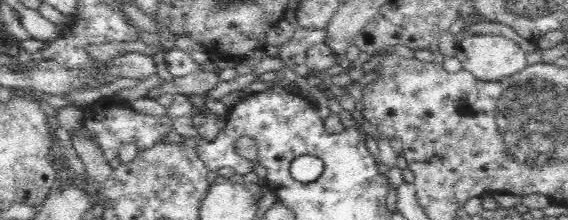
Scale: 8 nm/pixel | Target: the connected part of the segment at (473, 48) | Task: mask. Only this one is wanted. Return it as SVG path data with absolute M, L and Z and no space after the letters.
M481 33L464 39L458 37L456 47L455 57L461 62L461 68L486 83L498 83L529 65L526 52L504 36Z

